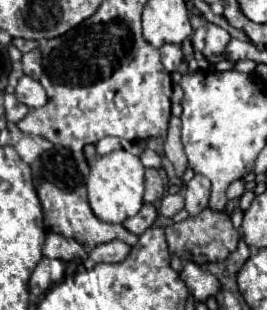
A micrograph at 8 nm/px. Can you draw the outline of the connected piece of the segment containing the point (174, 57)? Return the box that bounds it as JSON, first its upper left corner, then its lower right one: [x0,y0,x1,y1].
[161,45,183,73]

